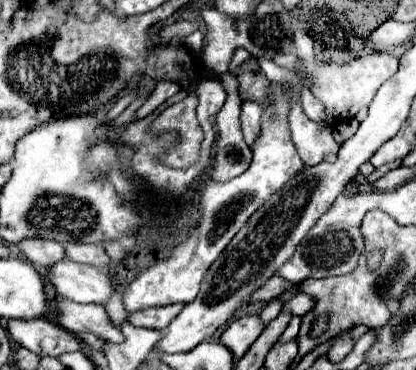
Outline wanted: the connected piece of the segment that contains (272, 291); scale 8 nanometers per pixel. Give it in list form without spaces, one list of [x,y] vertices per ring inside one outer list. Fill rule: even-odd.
[[[271,277],[267,283],[265,283],[265,289],[259,289],[259,293],[253,295],[253,301],[271,301],[279,295],[283,295],[285,291],[289,291],[293,287],[291,281],[285,281],[283,277]]]

